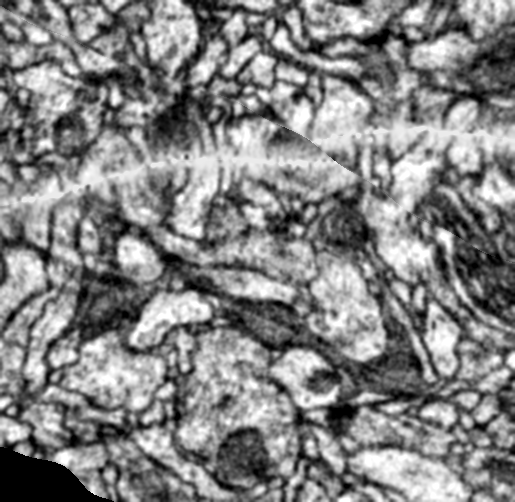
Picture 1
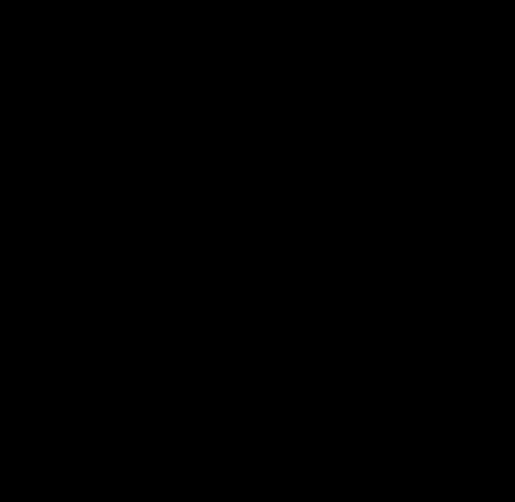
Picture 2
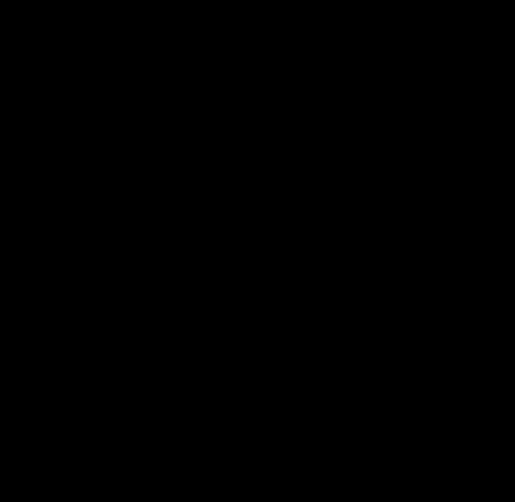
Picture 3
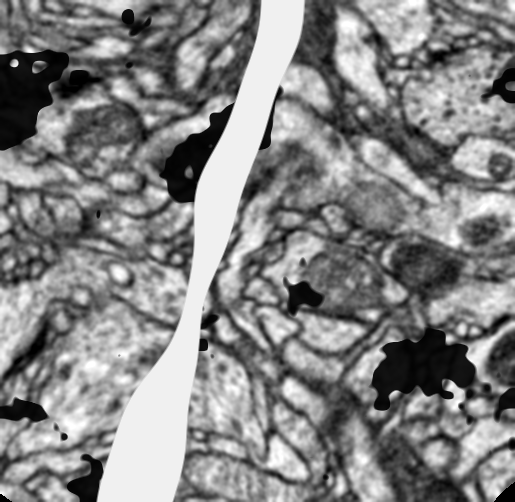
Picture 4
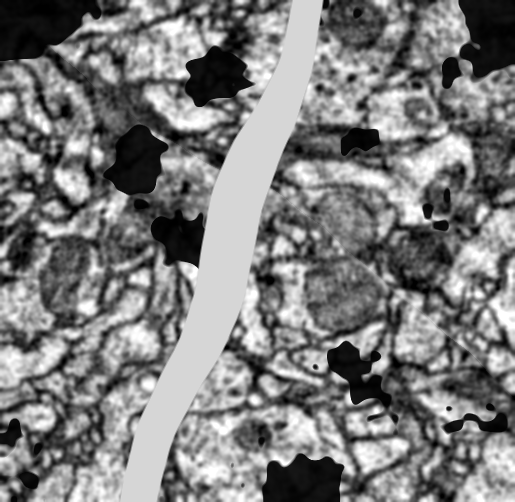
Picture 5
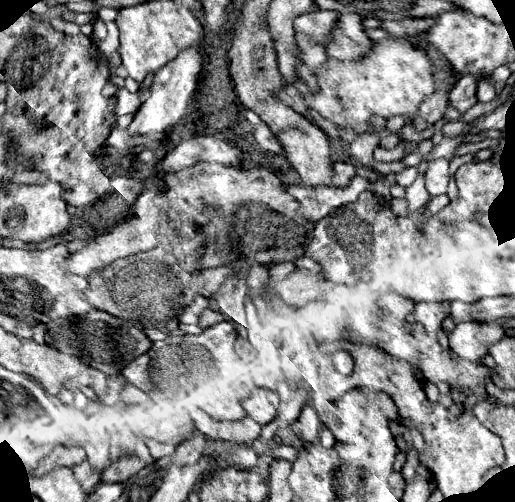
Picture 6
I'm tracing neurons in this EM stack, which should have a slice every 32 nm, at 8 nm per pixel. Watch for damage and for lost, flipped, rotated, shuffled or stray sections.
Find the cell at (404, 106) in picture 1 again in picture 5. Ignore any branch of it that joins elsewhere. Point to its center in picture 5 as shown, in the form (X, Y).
(499, 361)

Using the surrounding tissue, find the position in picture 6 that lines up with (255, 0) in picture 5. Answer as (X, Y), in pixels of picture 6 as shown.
(72, 22)

